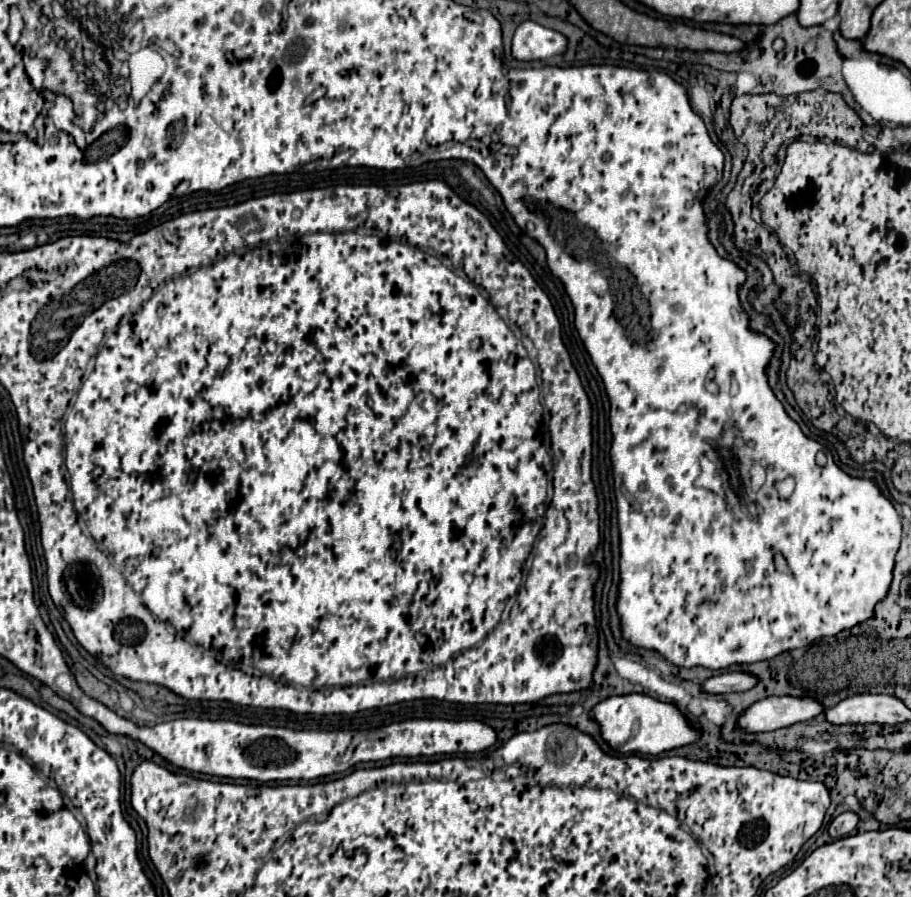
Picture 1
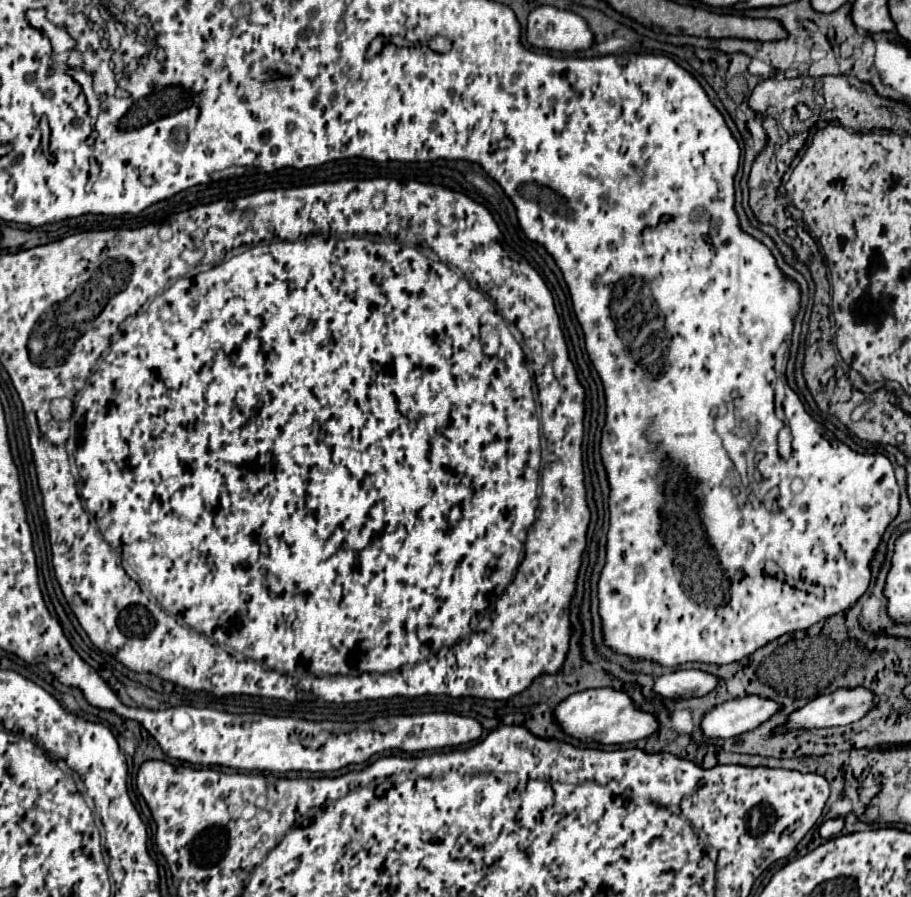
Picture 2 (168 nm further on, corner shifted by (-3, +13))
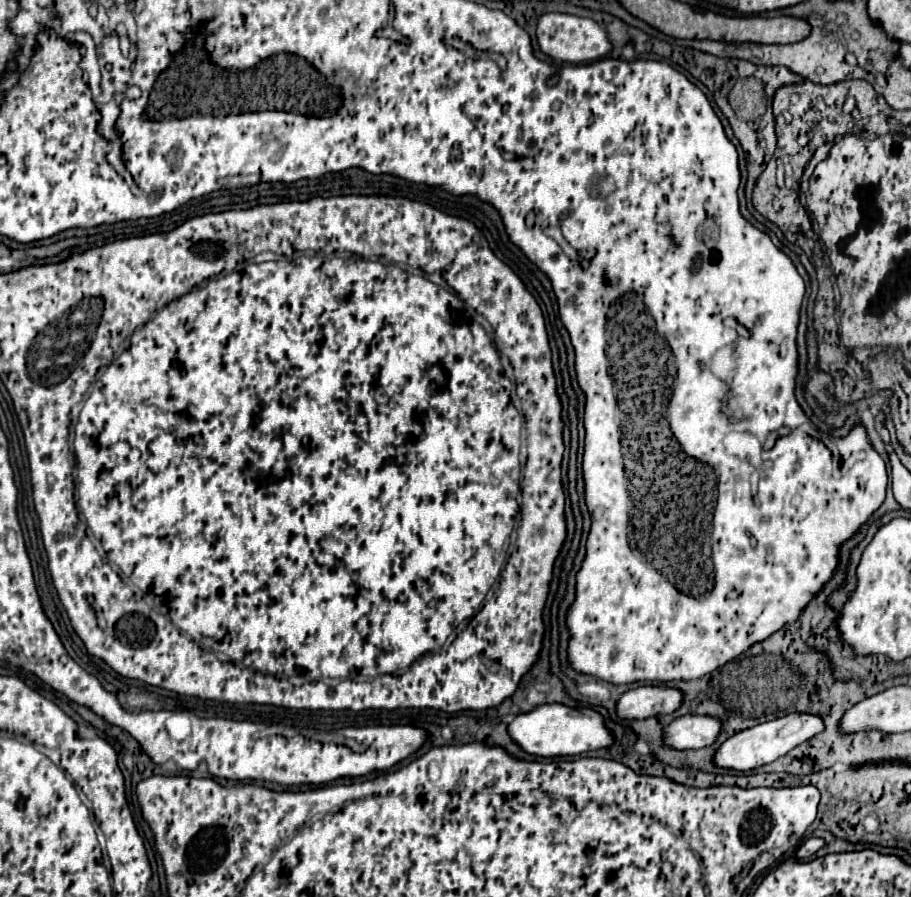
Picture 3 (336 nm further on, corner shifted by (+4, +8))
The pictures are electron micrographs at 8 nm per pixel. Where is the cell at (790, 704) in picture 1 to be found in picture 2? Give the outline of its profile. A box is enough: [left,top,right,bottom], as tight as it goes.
[701,696,777,738]

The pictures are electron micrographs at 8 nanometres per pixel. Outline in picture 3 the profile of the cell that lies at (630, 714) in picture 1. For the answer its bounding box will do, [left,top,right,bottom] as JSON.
[508,703,614,757]

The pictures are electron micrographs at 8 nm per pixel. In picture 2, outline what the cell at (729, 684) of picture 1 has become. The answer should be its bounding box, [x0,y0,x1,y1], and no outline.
[653,670,717,698]

